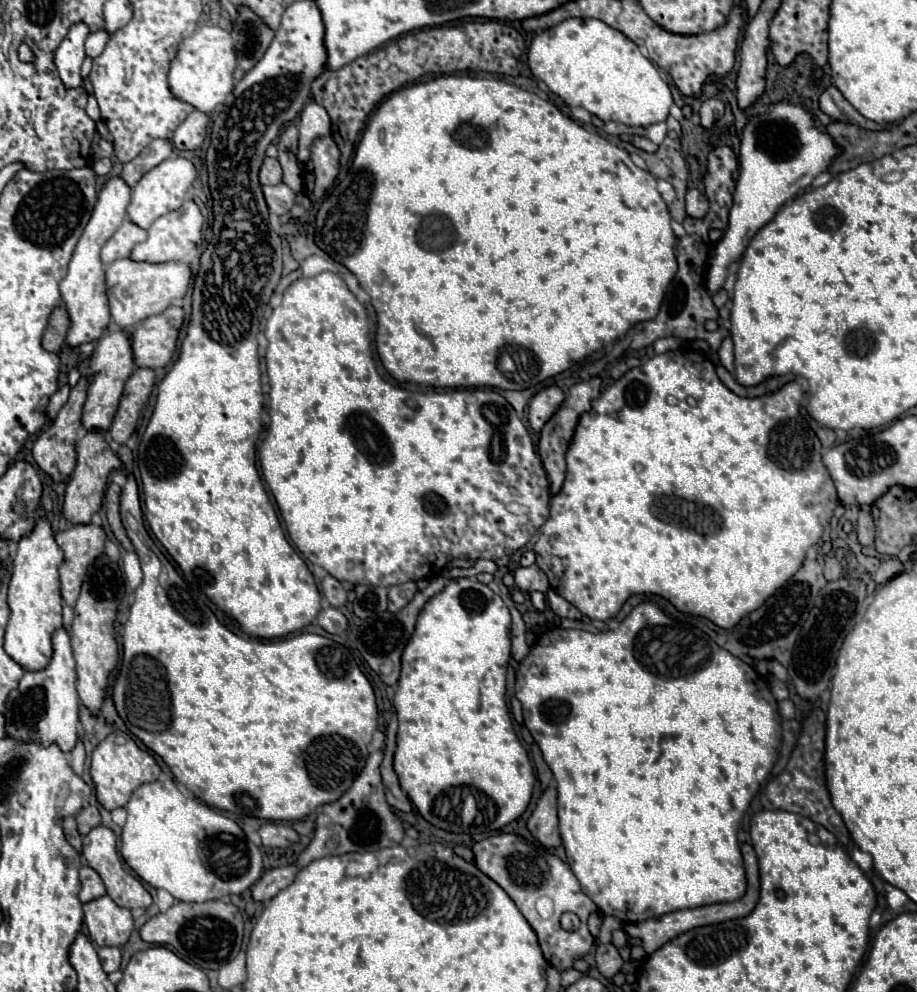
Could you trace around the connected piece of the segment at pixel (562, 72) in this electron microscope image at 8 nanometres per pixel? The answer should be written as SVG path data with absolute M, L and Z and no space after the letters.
M565 19L563 23L537 33L529 45L527 63L531 73L541 79L555 95L559 95L569 107L583 107L601 121L617 121L623 125L649 127L665 121L673 103L669 85L661 79L657 67L641 55L639 47L617 29L599 19Z

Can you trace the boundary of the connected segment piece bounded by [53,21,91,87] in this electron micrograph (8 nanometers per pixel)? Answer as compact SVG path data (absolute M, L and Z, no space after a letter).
M83 21L71 25L69 33L65 35L61 45L53 53L53 63L57 65L57 71L59 71L65 87L81 87L83 85L79 69L85 59L83 45L85 45L85 39L89 33L91 31Z

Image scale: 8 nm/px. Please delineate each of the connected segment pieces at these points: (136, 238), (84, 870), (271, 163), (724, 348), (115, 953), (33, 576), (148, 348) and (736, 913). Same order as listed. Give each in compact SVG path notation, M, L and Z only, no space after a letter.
M125 221L115 231L115 235L103 245L103 249L101 249L101 261L107 265L107 263L113 263L117 259L129 257L131 249L137 243L143 243L143 239L147 239L147 233L143 229L139 229L139 227L135 227L135 223Z
M81 867L79 879L81 879L81 891L79 891L81 903L93 901L93 899L105 895L105 885L103 885L101 877L91 867Z
M265 157L261 171L259 171L259 181L261 185L277 185L281 181L281 167L277 159Z
M727 335L721 343L721 347L718 350L719 361L723 367L727 367L727 371L733 373L733 343L731 343L731 337Z
M99 947L97 953L99 953L99 959L103 963L105 973L111 973L111 971L119 969L119 965L121 965L121 951L117 947Z
M39 519L39 523L35 525L35 531L27 537L21 539L17 543L17 555L13 559L13 575L11 575L11 583L9 583L9 623L5 629L5 653L15 659L23 669L27 671L41 671L49 665L51 657L53 657L53 633L57 629L63 627L63 619L61 619L61 593L59 593L59 563L63 561L63 551L61 547L55 543L53 539L53 531L51 525L45 519Z
M167 307L163 313L147 317L139 327L135 327L129 333L135 365L149 369L165 367L173 359L181 325L183 309Z
M741 845L741 853L743 853L743 859L745 859L745 871L749 871L749 889L747 893L733 901L733 903L717 903L717 905L707 905L707 907L695 907L695 909L683 909L683 911L673 911L673 913L667 913L659 919L649 919L645 923L631 923L625 927L625 931L631 935L631 937L639 937L641 943L643 943L643 949L645 953L653 953L657 951L661 945L665 945L667 941L671 941L675 935L681 935L689 929L695 929L695 927L703 927L707 923L723 923L727 919L739 919L739 917L745 917L753 911L757 899L759 899L759 871L757 871L757 857L751 849L751 845Z

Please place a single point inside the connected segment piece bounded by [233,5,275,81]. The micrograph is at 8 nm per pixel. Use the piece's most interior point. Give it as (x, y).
(257, 35)

